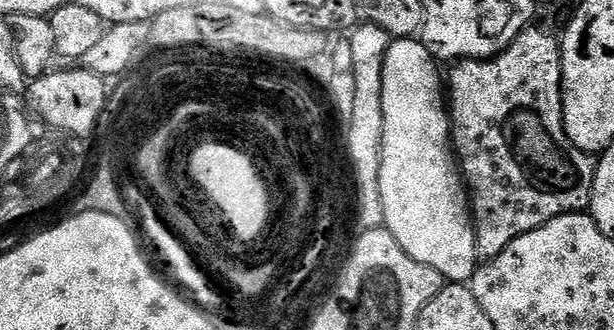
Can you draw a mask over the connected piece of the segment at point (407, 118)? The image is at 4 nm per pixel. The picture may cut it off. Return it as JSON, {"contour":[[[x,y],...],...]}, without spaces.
{"contour":[[[395,38],[390,41],[387,53],[384,56],[383,85],[381,86],[381,106],[384,108],[384,132],[382,144],[382,156],[380,158],[380,198],[384,206],[384,225],[388,232],[397,238],[401,250],[409,254],[417,262],[425,266],[433,266],[433,270],[440,272],[447,282],[467,282],[474,274],[477,267],[477,253],[475,251],[475,226],[471,215],[469,193],[465,187],[465,181],[461,175],[461,169],[457,163],[457,157],[451,143],[451,117],[449,104],[445,99],[445,80],[439,77],[440,65],[435,55],[427,49],[426,44],[419,38]]]}

